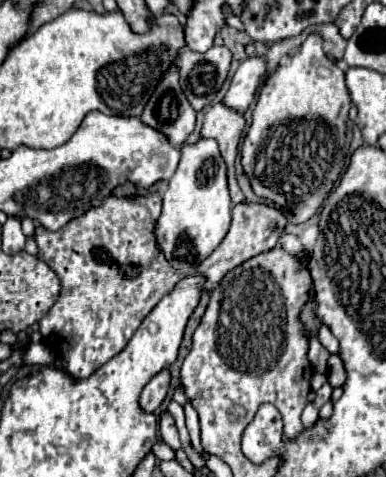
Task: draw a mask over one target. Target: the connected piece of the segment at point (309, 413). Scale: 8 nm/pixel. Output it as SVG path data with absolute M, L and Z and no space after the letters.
M308 404L304 408L304 412L302 412L302 424L306 428L312 428L316 424L316 420L318 420L318 408L314 404Z

